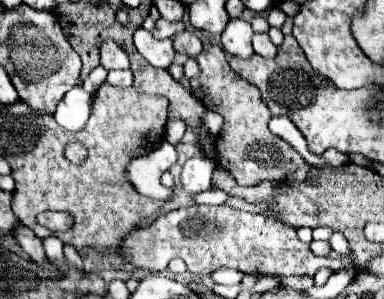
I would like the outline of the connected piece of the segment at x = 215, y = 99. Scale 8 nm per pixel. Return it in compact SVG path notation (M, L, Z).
M205 44L203 52L195 60L201 68L201 74L191 80L193 94L203 102L205 108L215 110L225 118L215 146L219 164L227 168L241 186L259 184L261 180L291 178L291 174L303 164L303 158L285 140L269 132L269 110L261 100L259 90L231 70L221 46Z

